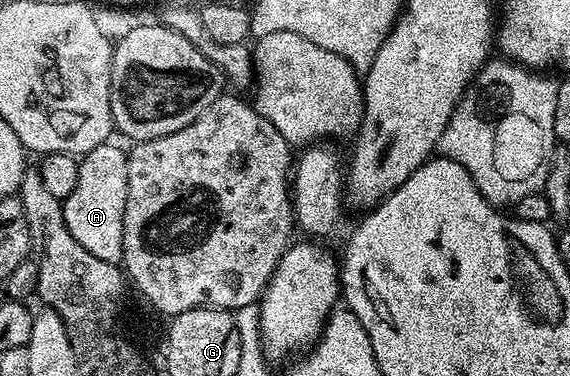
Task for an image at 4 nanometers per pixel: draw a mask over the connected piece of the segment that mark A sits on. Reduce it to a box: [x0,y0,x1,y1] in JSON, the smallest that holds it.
[63,143,127,263]

